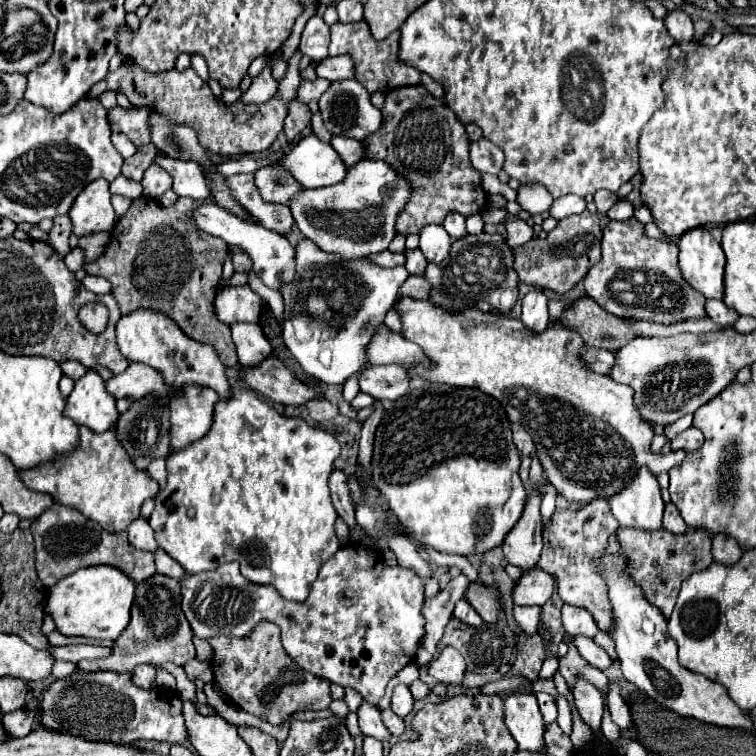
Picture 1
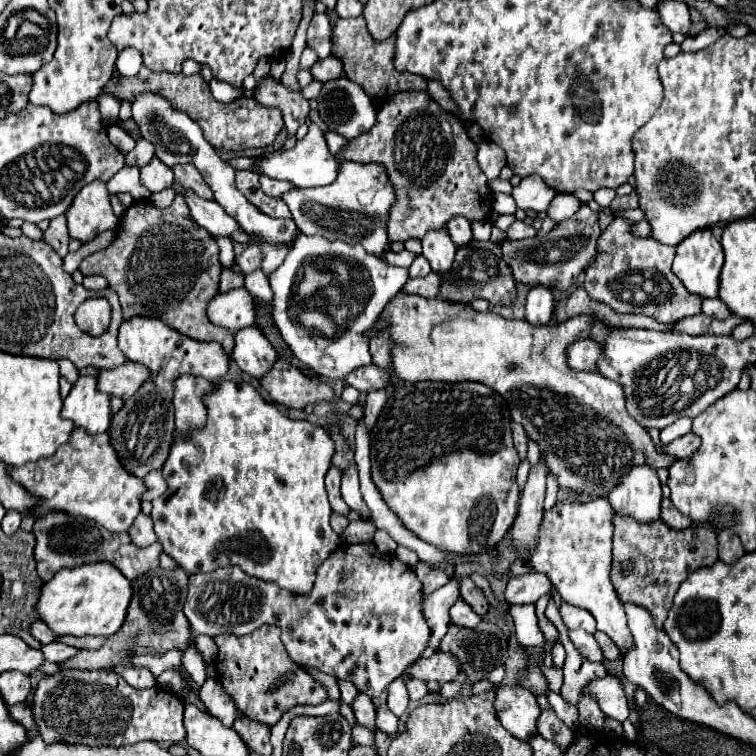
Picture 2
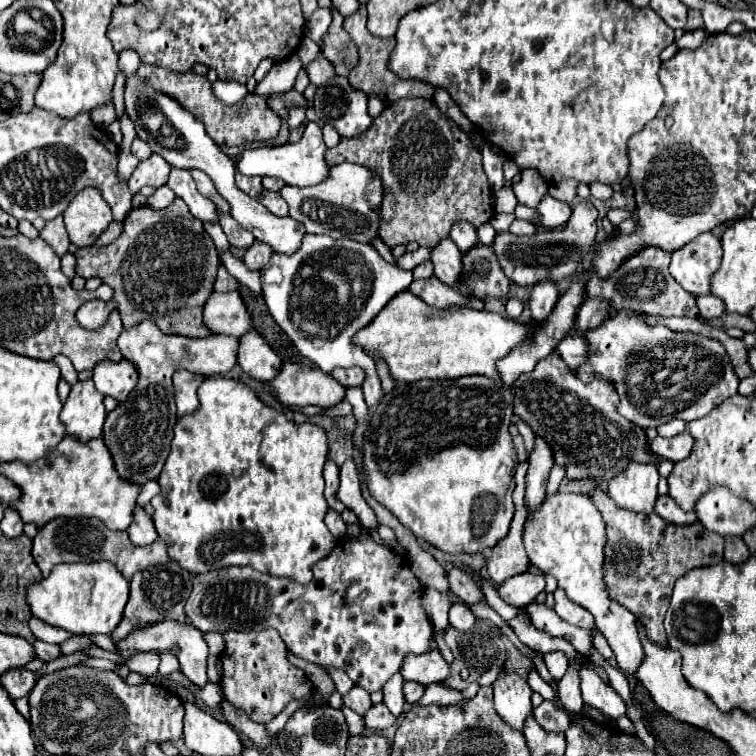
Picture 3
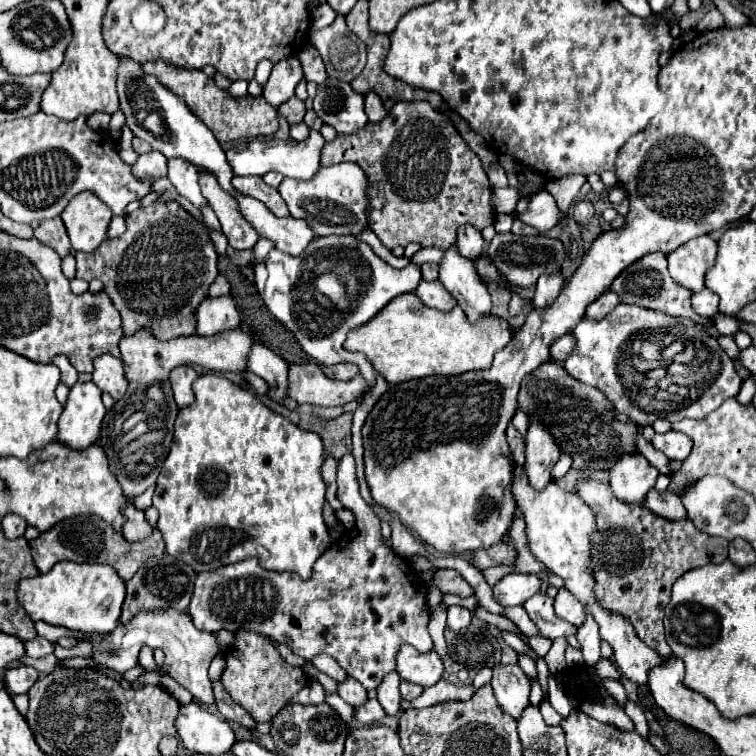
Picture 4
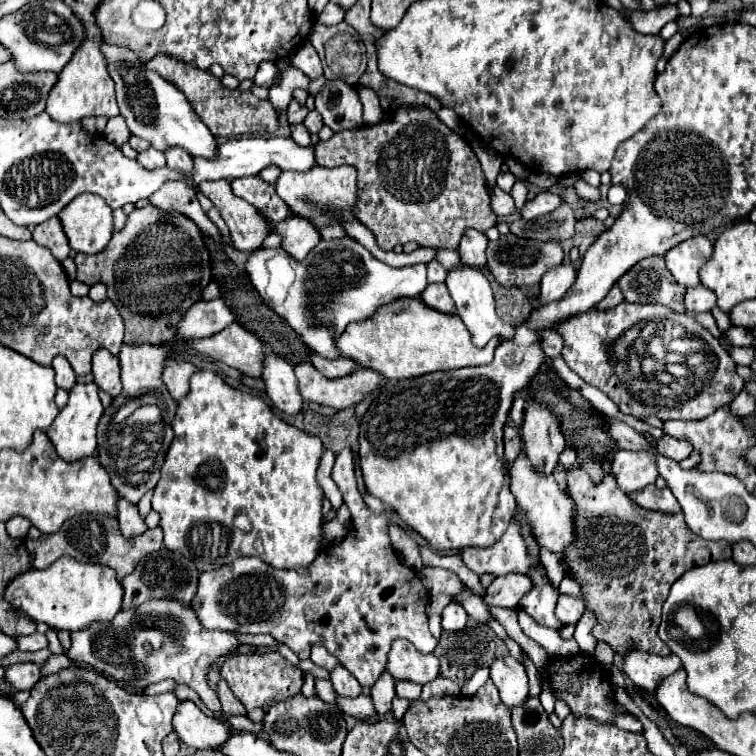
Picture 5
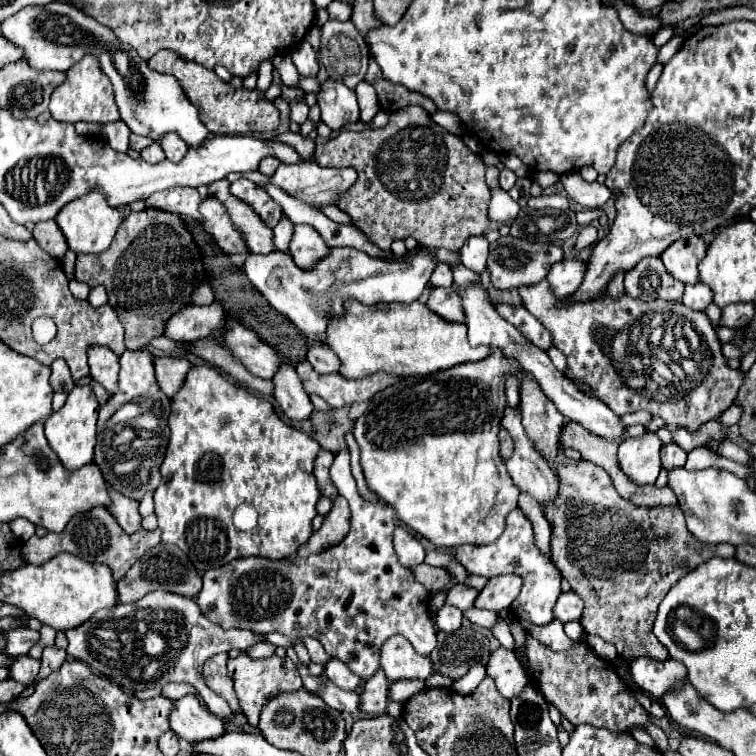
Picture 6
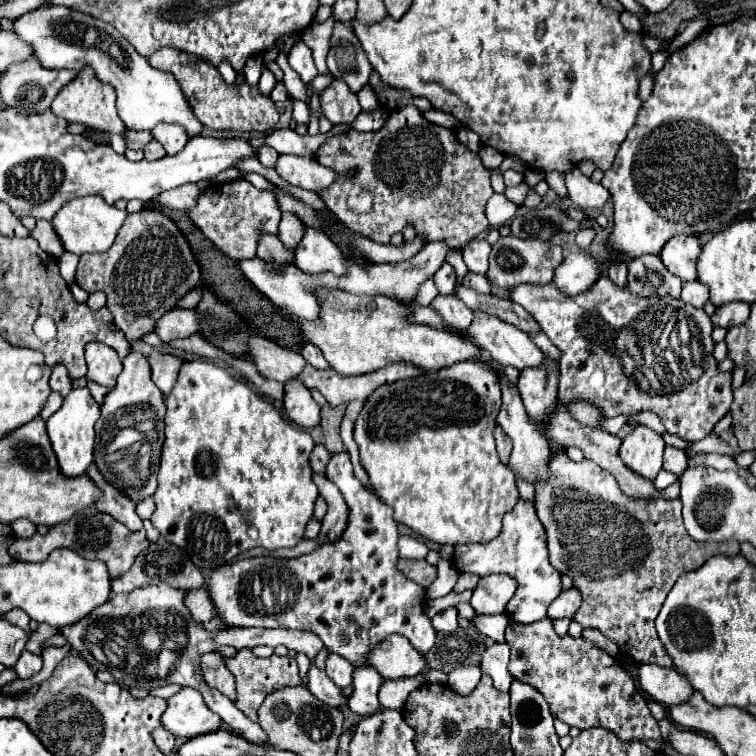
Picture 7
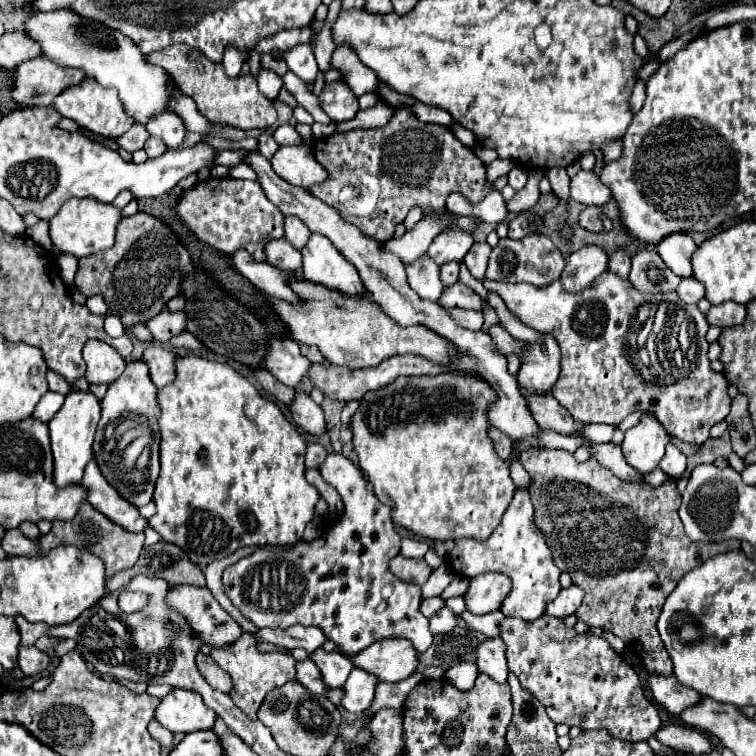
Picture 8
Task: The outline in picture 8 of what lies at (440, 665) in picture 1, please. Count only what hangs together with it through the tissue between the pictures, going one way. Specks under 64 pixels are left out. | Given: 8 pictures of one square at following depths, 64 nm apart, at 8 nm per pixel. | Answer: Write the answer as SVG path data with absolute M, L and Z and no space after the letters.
M404 638L380 640L364 648L360 656L352 656L352 664L374 674L378 680L398 682L416 670L416 650Z

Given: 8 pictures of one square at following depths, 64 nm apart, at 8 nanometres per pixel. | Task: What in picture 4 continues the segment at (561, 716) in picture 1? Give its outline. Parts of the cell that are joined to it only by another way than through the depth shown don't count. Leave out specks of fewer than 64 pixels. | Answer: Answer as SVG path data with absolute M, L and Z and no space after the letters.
M518 654L518 664L520 664L520 668L530 676L530 680L534 680L538 674L536 674L536 666L534 666L534 660L530 658L530 656L526 656L526 654Z

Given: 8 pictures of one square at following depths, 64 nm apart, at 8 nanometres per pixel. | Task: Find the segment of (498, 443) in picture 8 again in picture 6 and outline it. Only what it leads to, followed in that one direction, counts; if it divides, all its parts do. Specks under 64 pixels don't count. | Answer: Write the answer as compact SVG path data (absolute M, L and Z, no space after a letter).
M500 428L498 436L500 436L500 456L502 456L502 460L508 460L508 458L512 456L512 450L514 450L514 442L512 442L510 434L508 434L504 428Z

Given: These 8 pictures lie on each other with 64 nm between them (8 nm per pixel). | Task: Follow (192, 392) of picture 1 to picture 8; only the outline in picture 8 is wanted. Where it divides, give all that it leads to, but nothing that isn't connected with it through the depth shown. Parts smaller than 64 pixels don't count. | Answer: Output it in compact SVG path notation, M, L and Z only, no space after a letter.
M150 344L142 358L144 364L150 368L150 378L156 384L156 388L164 388L174 380L174 360L176 354L168 348L162 348L160 344Z

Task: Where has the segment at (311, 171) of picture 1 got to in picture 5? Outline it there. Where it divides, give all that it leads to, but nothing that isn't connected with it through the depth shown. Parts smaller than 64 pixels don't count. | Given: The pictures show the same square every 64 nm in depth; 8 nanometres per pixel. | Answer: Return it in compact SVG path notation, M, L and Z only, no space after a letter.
M318 136L312 138L312 146L304 148L298 146L292 138L232 138L226 142L220 142L216 146L216 160L200 160L200 158L192 158L194 160L194 168L192 168L192 176L188 176L188 180L192 180L192 184L200 184L206 180L220 180L220 178L240 178L240 176L258 176L262 168L266 168L268 164L278 166L280 170L294 170L294 172L306 172L310 170L316 162L314 162L314 146L318 144Z

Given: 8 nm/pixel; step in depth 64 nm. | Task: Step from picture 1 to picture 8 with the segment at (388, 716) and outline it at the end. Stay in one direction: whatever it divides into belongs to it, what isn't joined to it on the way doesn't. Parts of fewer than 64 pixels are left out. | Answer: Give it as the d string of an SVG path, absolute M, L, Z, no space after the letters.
M310 658L296 660L296 680L304 684L312 694L326 694L326 684L320 678L320 670L316 668L316 664L312 664Z

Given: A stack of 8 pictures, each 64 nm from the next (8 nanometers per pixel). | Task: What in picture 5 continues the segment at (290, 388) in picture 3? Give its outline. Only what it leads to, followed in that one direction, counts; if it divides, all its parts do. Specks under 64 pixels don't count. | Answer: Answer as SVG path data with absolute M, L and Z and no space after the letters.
M310 362L296 364L294 372L300 384L300 394L306 402L318 402L336 410L356 406L370 392L384 388L388 382L384 380L384 376L380 376L380 372L372 372L368 368L360 368L352 372L352 376L334 380L322 376Z

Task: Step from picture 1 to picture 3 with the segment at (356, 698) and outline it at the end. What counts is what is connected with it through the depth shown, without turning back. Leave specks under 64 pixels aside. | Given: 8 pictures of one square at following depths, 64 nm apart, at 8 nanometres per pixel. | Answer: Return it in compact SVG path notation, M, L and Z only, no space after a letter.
M326 668L326 672L328 672L330 678L334 680L334 686L336 686L336 690L338 690L340 694L346 694L346 692L354 686L354 682L348 678L348 674L346 674L344 670L340 670L340 668Z

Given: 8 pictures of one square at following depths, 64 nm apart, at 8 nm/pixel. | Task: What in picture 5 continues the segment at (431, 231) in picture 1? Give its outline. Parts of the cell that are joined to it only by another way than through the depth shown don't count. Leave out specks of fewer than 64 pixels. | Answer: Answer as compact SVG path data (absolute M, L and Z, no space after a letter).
M462 266L458 270L452 270L448 272L448 278L446 278L446 286L456 302L456 308L458 308L458 316L462 318L462 322L468 326L470 334L472 334L472 340L476 346L486 346L490 338L498 336L500 340L512 340L514 338L514 326L506 324L504 320L498 318L496 314L496 308L494 308L494 296L492 296L492 290L490 290L490 284L488 280L484 278L482 270L476 270L476 268L468 268L468 266Z

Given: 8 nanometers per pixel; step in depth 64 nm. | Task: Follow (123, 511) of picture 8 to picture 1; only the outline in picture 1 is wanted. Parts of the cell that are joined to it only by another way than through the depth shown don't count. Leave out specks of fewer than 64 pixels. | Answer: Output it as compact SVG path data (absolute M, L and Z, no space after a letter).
M138 516L138 520L134 520L128 528L128 540L134 548L138 550L150 550L154 552L158 548L156 538L154 538L154 530L150 528L148 520L144 516Z

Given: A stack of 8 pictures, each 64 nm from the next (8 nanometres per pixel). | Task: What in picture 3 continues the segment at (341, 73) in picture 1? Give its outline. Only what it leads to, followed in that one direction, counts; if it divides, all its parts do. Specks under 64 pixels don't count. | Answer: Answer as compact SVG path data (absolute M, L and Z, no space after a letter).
M318 54L304 70L306 70L306 74L314 86L320 86L326 80L334 78L334 66L324 58L324 54Z

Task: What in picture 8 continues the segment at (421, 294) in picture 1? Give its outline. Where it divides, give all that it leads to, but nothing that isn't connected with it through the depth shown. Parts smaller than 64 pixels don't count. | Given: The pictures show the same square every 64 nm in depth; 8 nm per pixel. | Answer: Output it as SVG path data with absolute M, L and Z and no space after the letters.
M454 308L454 310L448 310L448 312L450 312L450 316L452 316L462 328L468 328L468 330L480 330L482 324L484 324L482 312L478 312L478 310Z

